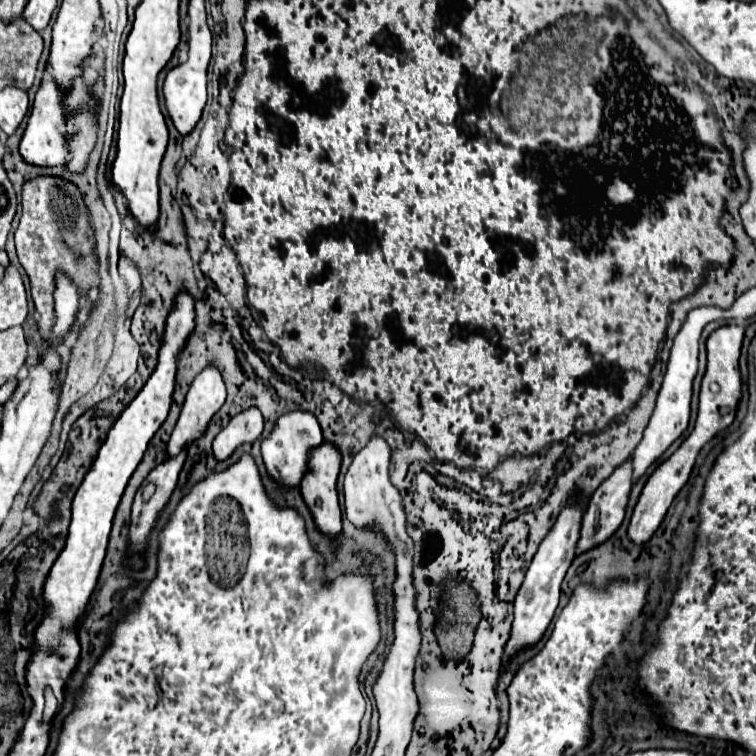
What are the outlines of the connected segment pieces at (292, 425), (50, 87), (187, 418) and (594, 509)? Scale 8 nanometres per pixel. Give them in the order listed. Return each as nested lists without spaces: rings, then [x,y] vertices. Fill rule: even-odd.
[[[305,411],[287,413],[285,417],[281,417],[281,421],[277,421],[269,437],[263,439],[261,443],[261,455],[269,477],[281,487],[299,487],[303,481],[303,475],[309,471],[307,467],[309,451],[313,451],[321,443],[323,443],[321,427],[313,413],[305,413]]]
[[[47,77],[43,79],[39,91],[37,91],[37,97],[35,97],[35,103],[33,103],[33,109],[31,109],[31,115],[29,115],[29,121],[27,121],[27,129],[23,133],[23,139],[21,139],[21,145],[19,145],[19,153],[23,157],[25,163],[29,165],[37,165],[37,167],[55,167],[55,165],[63,165],[65,163],[65,149],[61,145],[61,133],[57,133],[57,125],[61,125],[61,105],[57,105],[59,97],[57,97],[57,85],[53,85],[53,77]]]
[[[209,365],[209,367],[205,367],[205,371],[201,371],[201,373],[195,377],[195,381],[193,381],[189,393],[187,393],[187,399],[185,399],[185,403],[183,403],[179,421],[177,421],[177,425],[175,425],[175,429],[173,429],[173,435],[171,435],[169,445],[167,445],[167,455],[169,455],[169,457],[175,457],[181,449],[189,447],[189,445],[195,443],[199,437],[203,437],[203,435],[207,433],[207,427],[209,427],[211,417],[221,409],[223,403],[225,403],[225,383],[223,383],[223,379],[221,379],[221,373],[219,373],[213,365]]]
[[[625,461],[609,479],[605,479],[597,491],[593,493],[587,509],[585,509],[585,515],[581,519],[581,531],[579,531],[579,541],[577,541],[577,553],[575,555],[581,555],[583,551],[589,551],[601,543],[605,543],[615,531],[617,527],[621,525],[623,517],[625,517],[625,505],[627,505],[627,499],[629,499],[629,493],[631,493],[631,481],[629,481],[629,461]]]

